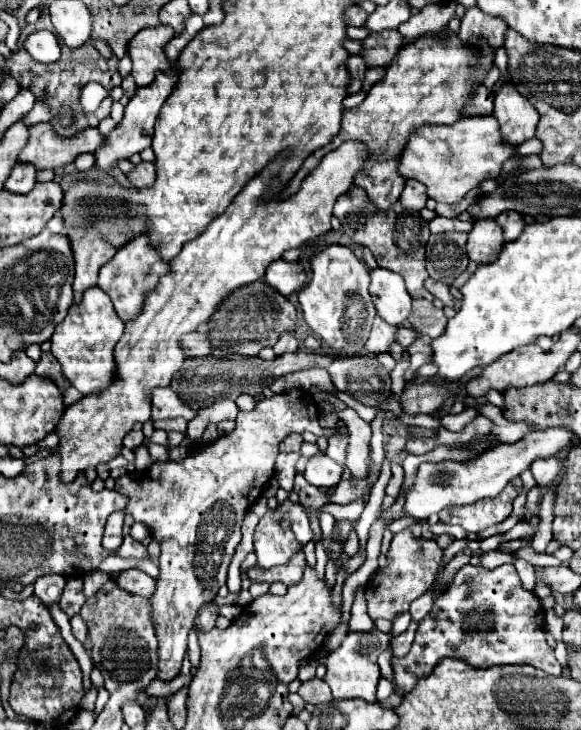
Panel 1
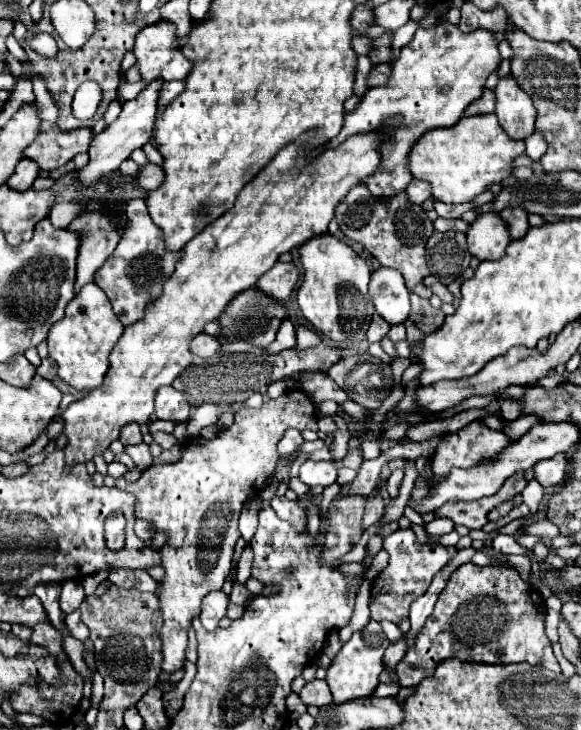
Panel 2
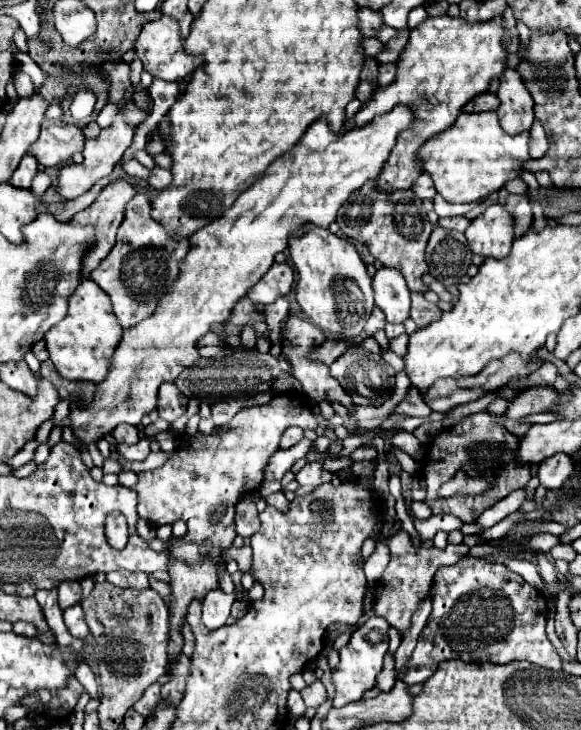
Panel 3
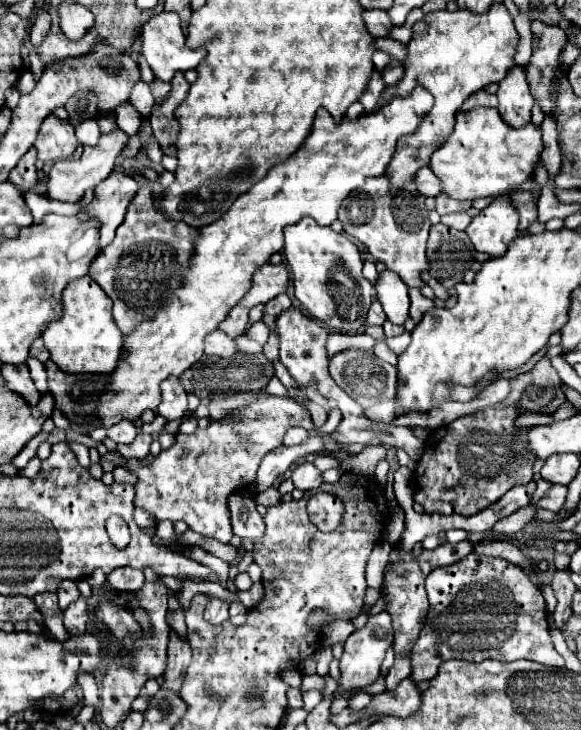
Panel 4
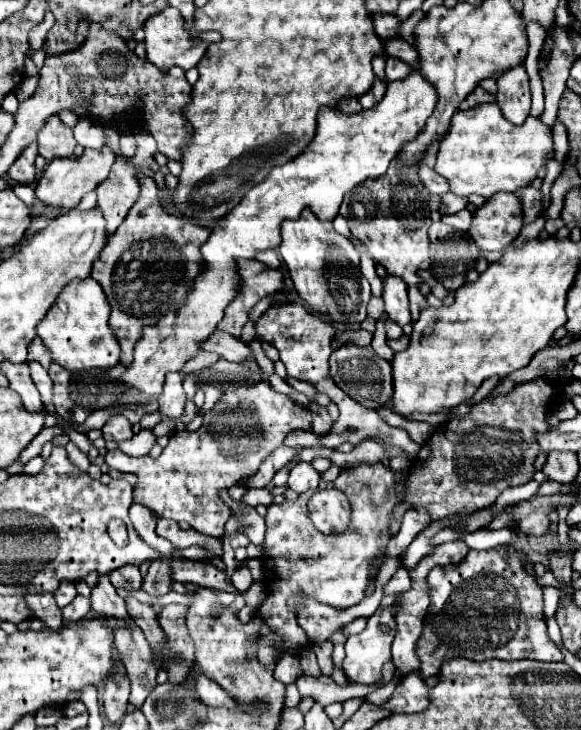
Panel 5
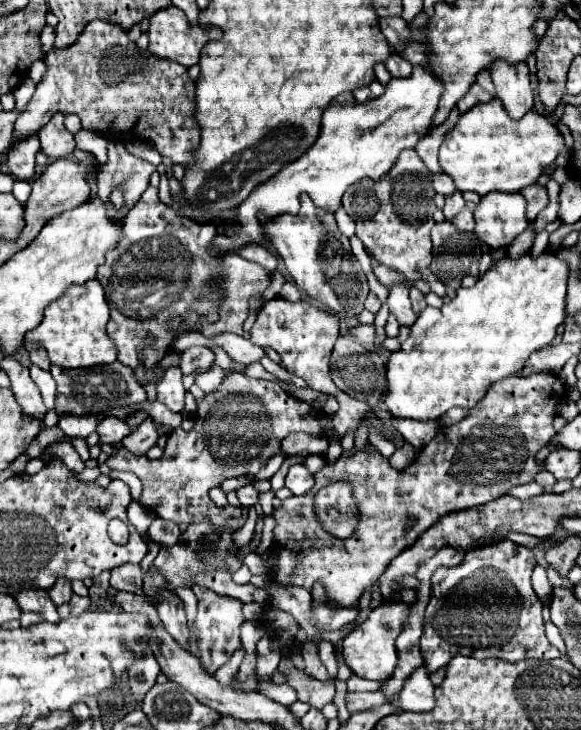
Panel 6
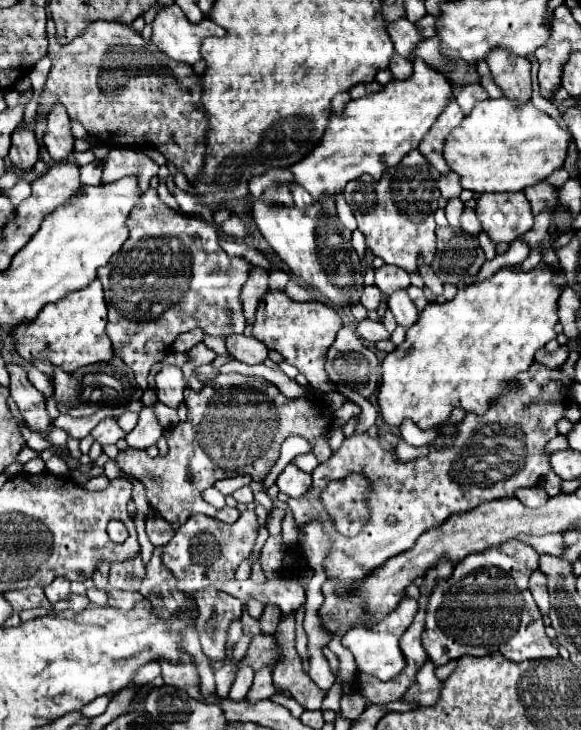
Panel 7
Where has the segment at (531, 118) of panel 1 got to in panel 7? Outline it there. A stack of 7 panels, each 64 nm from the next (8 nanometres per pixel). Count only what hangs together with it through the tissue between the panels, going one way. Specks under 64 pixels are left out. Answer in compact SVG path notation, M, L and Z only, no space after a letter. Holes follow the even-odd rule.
M494 48L488 52L486 62L490 66L494 82L502 88L504 96L518 102L530 100L530 62L526 58L512 56L512 52L502 48Z

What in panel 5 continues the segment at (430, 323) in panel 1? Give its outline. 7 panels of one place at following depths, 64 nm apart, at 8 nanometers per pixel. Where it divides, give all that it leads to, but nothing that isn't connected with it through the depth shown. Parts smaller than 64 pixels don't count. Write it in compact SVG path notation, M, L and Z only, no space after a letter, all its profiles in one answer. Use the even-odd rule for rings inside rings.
M412 286L412 288L410 288L410 312L412 312L412 320L418 320L420 312L422 312L424 308L428 308L426 298L418 292L416 286Z

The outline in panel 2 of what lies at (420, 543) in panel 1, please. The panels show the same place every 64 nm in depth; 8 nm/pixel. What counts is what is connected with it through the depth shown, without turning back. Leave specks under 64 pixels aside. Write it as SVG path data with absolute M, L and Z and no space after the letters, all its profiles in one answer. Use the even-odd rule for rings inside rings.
M396 530L384 540L384 550L390 554L390 564L372 582L370 616L400 624L402 620L408 618L410 604L428 590L434 574L440 572L458 554L458 548L440 546L440 544L434 544L432 540L426 544L420 544L412 530Z

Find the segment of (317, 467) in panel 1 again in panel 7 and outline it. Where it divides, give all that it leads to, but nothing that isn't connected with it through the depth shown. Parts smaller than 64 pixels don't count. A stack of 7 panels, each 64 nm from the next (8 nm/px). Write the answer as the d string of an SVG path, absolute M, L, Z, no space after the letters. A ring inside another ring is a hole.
M288 464L282 474L276 478L276 486L282 494L290 496L290 498L300 498L312 484L310 474L302 472L300 468L296 468L294 464Z

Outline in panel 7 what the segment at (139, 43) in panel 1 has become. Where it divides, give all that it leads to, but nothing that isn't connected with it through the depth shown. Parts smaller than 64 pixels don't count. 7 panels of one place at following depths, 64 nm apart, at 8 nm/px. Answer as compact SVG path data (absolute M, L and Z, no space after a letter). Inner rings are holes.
M176 4L164 6L156 14L152 26L152 44L172 60L186 62L190 66L200 60L200 44L204 38L226 34L222 27L208 18L192 24Z

